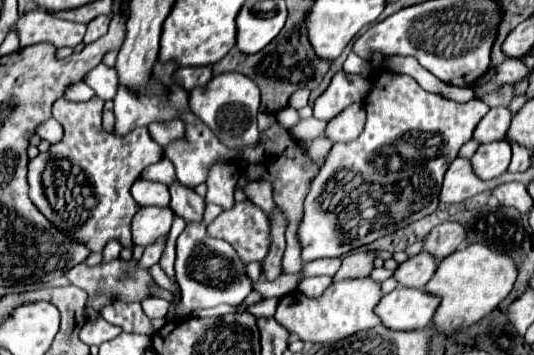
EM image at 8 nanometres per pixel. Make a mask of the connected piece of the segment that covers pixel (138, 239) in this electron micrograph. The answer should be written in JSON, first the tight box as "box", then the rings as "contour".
{"box":[131,206,175,248],"contour":[[[159,206],[141,208],[131,222],[133,244],[143,248],[155,244],[161,236],[169,232],[173,218],[175,214],[169,208],[159,208]]]}

